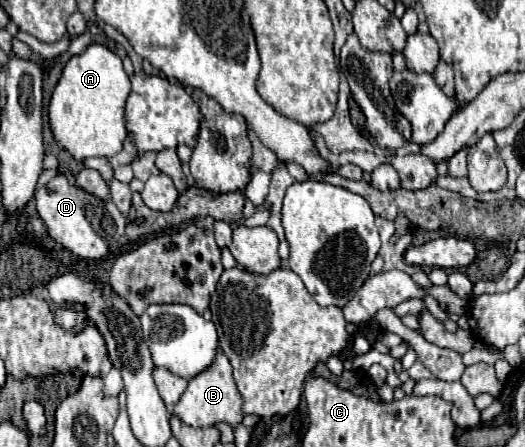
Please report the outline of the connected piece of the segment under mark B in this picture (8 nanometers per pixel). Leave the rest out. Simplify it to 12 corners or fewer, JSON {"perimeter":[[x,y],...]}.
{"perimeter":[[223,353],[173,407],[183,423],[237,427],[243,419]]}

